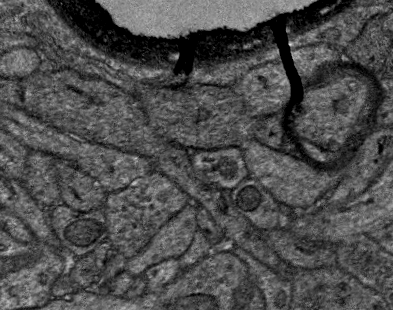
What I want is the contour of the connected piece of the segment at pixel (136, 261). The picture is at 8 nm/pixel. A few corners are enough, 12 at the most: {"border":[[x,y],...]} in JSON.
{"border":[[189,202],[158,230],[125,270],[179,258],[198,230],[197,205]]}

